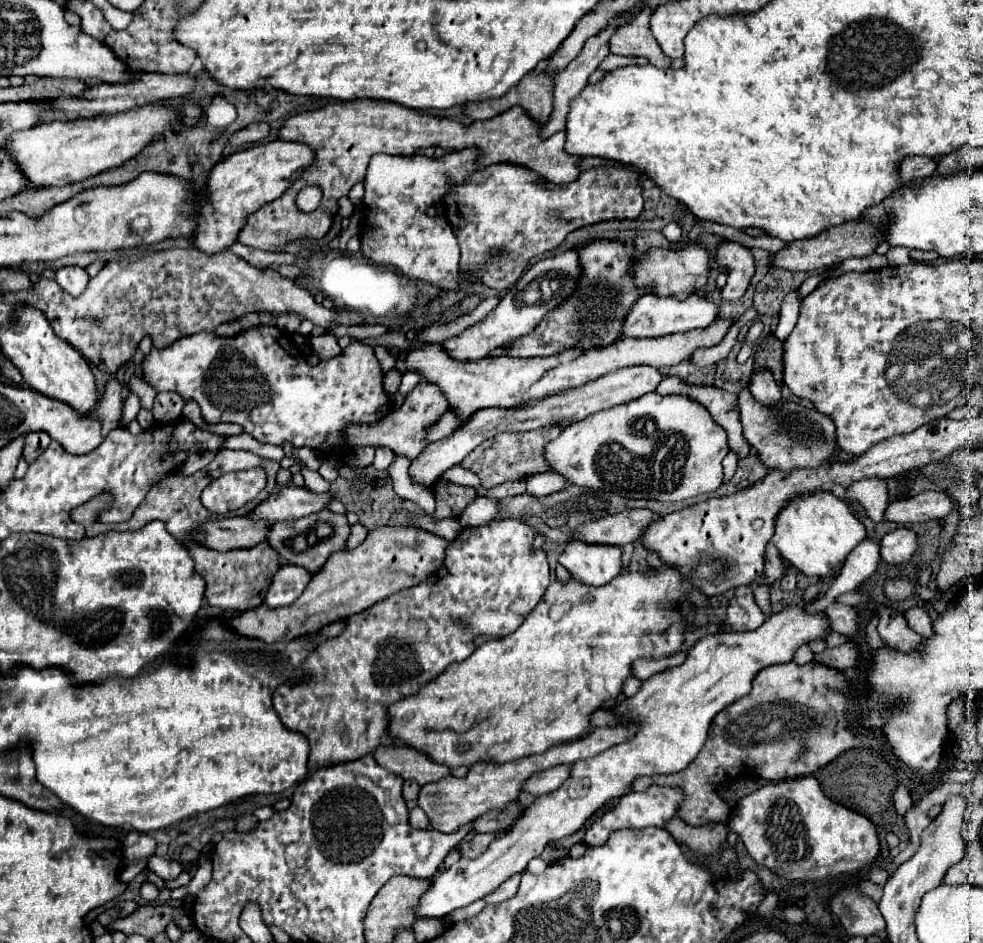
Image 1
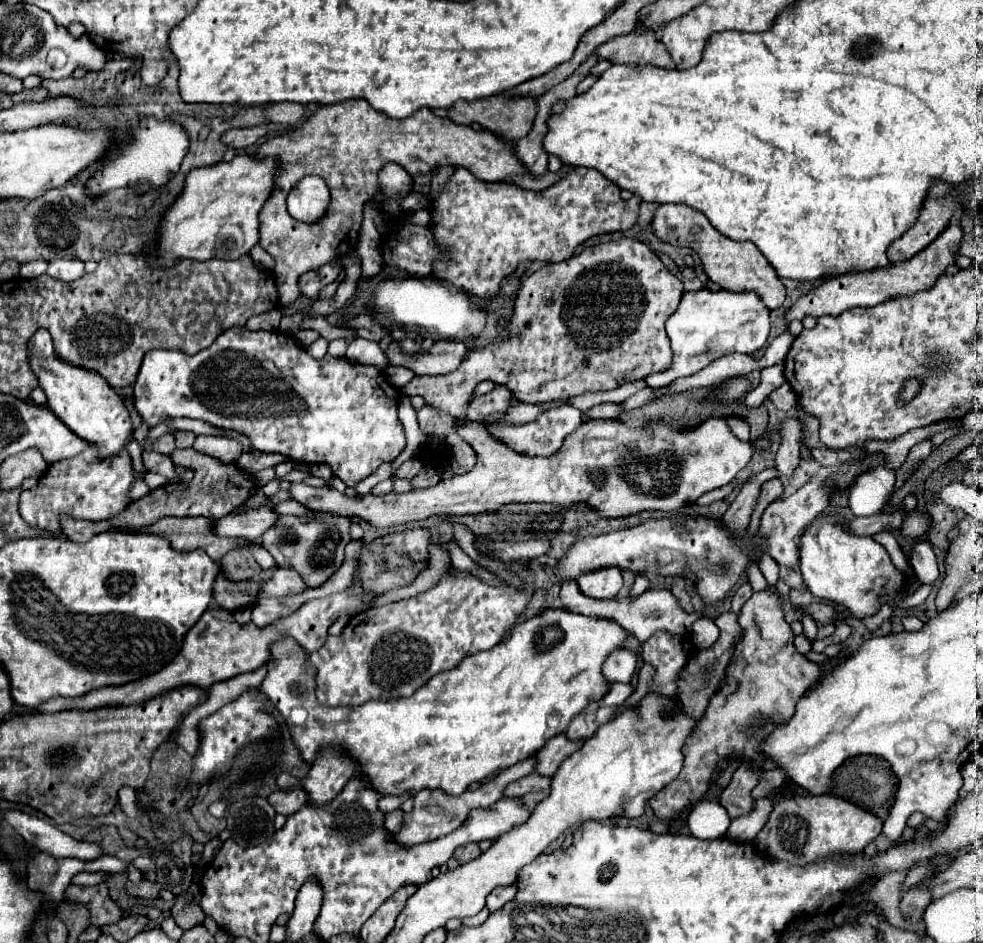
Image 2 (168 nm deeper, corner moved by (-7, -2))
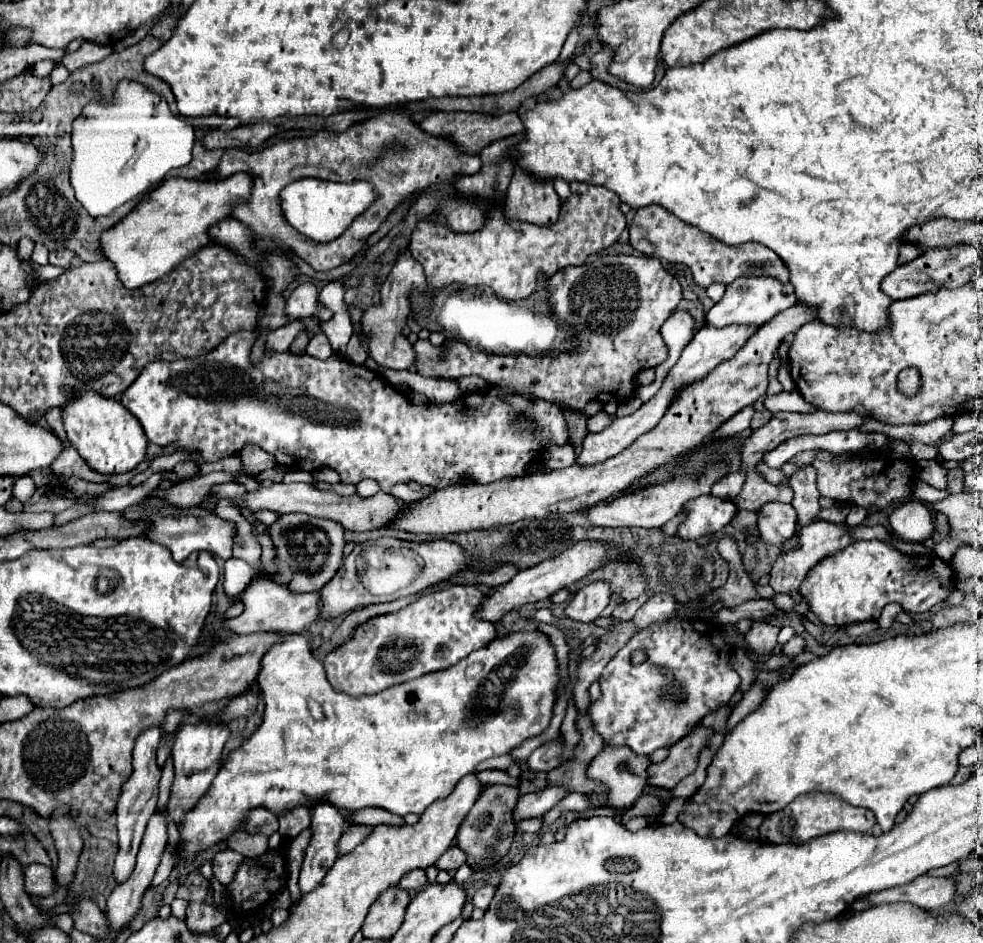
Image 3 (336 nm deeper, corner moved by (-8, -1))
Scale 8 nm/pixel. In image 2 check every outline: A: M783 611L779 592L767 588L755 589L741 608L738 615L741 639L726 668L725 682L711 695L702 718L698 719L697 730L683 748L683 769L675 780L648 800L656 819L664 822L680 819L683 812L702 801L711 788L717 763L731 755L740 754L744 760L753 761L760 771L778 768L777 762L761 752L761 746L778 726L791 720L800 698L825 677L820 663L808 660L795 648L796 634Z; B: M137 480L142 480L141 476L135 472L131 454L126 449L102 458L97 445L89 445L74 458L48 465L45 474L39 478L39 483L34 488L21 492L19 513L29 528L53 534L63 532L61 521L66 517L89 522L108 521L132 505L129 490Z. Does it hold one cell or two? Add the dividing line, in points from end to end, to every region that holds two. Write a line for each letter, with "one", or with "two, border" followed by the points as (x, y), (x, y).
A: one
B: one

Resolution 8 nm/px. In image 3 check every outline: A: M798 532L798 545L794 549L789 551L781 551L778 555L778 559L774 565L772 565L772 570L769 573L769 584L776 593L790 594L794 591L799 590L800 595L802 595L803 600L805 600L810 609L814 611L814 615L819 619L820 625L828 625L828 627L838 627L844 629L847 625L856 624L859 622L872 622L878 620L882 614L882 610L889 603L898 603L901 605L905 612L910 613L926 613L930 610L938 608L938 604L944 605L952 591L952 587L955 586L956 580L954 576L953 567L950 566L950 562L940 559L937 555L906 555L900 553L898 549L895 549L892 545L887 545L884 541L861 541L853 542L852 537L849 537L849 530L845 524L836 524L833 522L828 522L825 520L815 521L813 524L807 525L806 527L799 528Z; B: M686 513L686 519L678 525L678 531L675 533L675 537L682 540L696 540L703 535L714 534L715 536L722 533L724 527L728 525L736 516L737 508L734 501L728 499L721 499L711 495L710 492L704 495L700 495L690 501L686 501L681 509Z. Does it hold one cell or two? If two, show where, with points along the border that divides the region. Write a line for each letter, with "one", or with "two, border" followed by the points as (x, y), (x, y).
A: two, border (852, 542), (818, 562), (807, 573), (799, 589)
B: one

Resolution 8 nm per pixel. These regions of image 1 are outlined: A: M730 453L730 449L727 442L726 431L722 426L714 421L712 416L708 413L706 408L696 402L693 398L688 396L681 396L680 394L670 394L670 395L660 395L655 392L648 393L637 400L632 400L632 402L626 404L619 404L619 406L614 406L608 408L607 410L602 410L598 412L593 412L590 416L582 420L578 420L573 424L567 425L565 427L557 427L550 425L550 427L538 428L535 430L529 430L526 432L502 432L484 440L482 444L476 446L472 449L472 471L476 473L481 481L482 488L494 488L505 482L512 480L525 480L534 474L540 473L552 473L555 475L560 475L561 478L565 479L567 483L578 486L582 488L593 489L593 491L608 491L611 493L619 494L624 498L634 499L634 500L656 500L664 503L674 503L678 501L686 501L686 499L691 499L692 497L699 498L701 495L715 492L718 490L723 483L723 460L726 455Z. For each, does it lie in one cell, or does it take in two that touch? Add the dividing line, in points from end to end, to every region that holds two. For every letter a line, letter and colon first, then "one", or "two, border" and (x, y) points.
A: two, border (563, 427), (544, 447), (542, 455), (547, 472)

